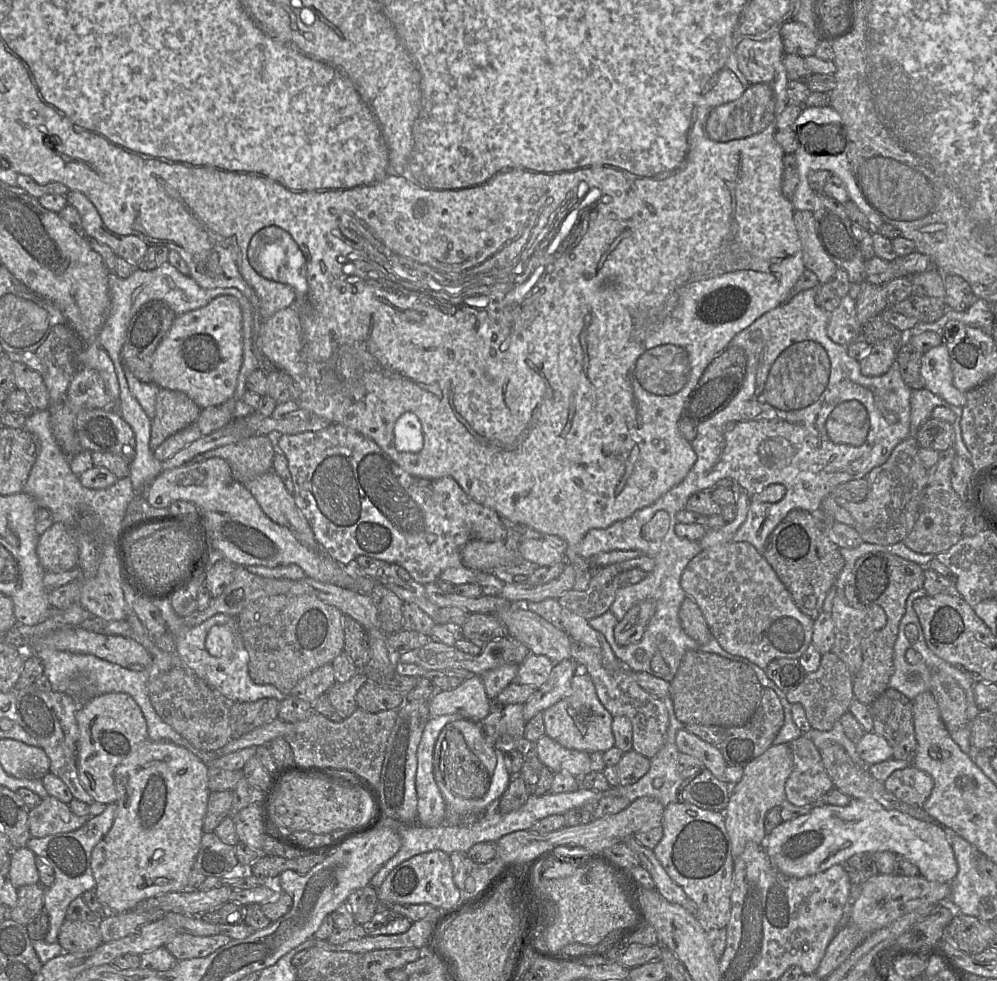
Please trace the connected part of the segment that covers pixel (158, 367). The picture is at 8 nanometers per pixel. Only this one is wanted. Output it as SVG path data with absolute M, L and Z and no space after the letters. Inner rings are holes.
M231 295L218 296L202 308L192 310L192 311L189 311L187 313L177 316L170 330L164 336L164 338L158 345L153 355L152 365L151 365L152 381L161 388L183 392L191 400L193 400L193 402L195 402L200 409L217 406L226 402L227 400L232 398L234 395L239 371L240 371L242 360L243 360L242 325L243 325L243 316L242 316L240 303L237 300L237 298Z

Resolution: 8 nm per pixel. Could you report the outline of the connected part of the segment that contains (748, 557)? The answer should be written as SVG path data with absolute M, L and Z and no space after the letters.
M727 542L703 549L686 565L680 585L700 608L716 642L732 655L742 656L764 669L778 658L797 658L811 644L813 620L802 613L762 553L748 542Z

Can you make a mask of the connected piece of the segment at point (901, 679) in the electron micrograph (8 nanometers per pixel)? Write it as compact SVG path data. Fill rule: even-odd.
M924 588L912 592L906 600L906 611L899 624L899 631L896 642L894 644L894 671L889 680L889 688L894 688L904 694L911 701L914 700L920 693L930 691L930 679L933 672L942 671L954 678L965 692L967 700L967 717L969 722L972 721L980 712L974 699L974 681L962 673L959 669L936 656L927 646L924 633L918 619L918 616L913 608L915 599L926 595ZM913 623L917 627L918 637L915 641L910 641L905 636L905 627L907 624ZM908 649L913 649L922 657L922 662L918 664L910 664L906 660L906 652Z

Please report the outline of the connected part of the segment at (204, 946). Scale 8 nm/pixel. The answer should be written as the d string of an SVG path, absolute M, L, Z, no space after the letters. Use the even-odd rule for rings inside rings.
M177 934L165 947L178 960L206 957L215 950L227 945L232 939L228 936L216 934L212 936L194 936Z

